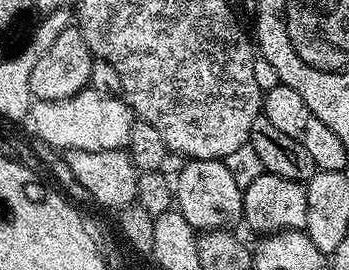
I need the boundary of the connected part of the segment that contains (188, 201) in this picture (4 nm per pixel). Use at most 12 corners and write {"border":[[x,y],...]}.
{"border":[[219,159],[182,162],[175,207],[197,233],[242,222],[243,189]]}

